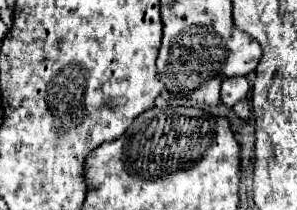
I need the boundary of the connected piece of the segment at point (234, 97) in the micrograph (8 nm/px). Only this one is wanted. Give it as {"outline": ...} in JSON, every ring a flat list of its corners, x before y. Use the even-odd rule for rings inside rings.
{"outline":[[228,77,228,81,222,81,222,103,232,107,236,101,244,99,248,93,248,79,246,77]]}

